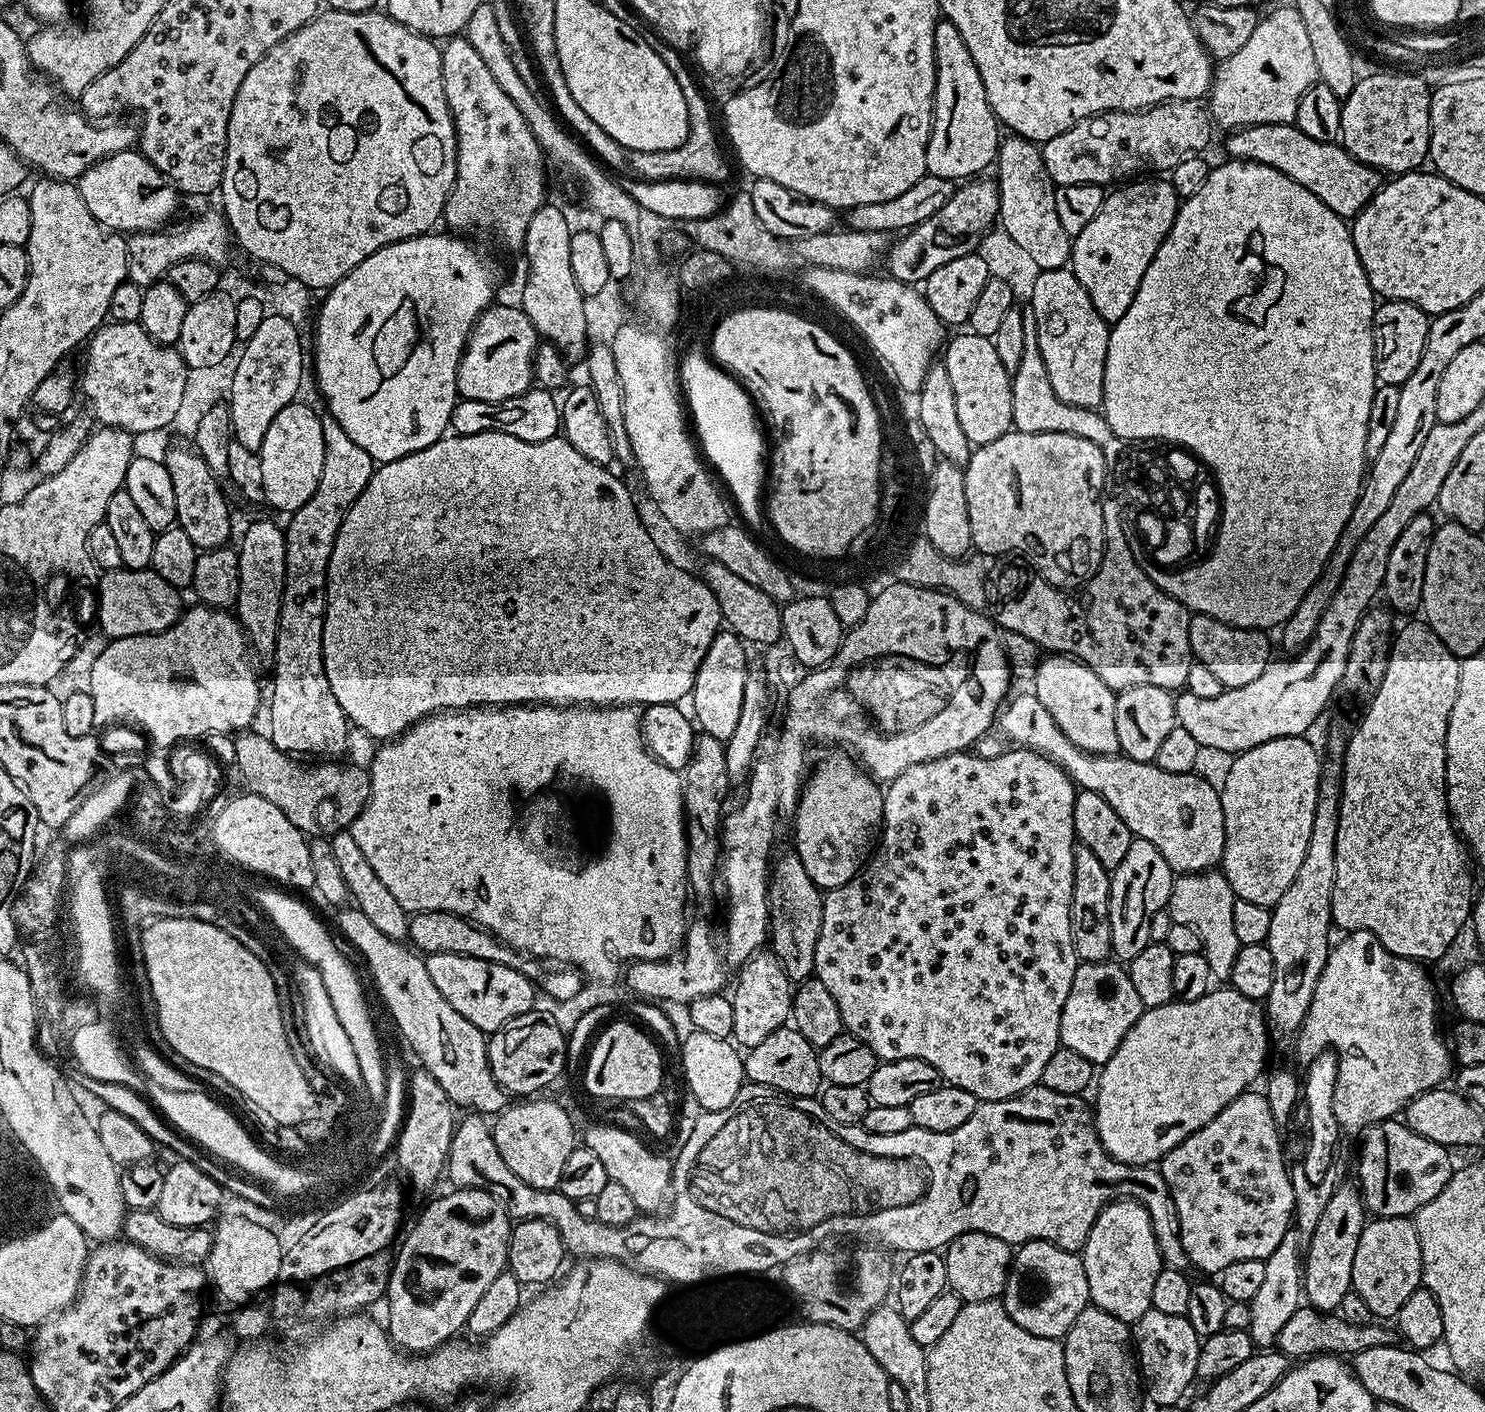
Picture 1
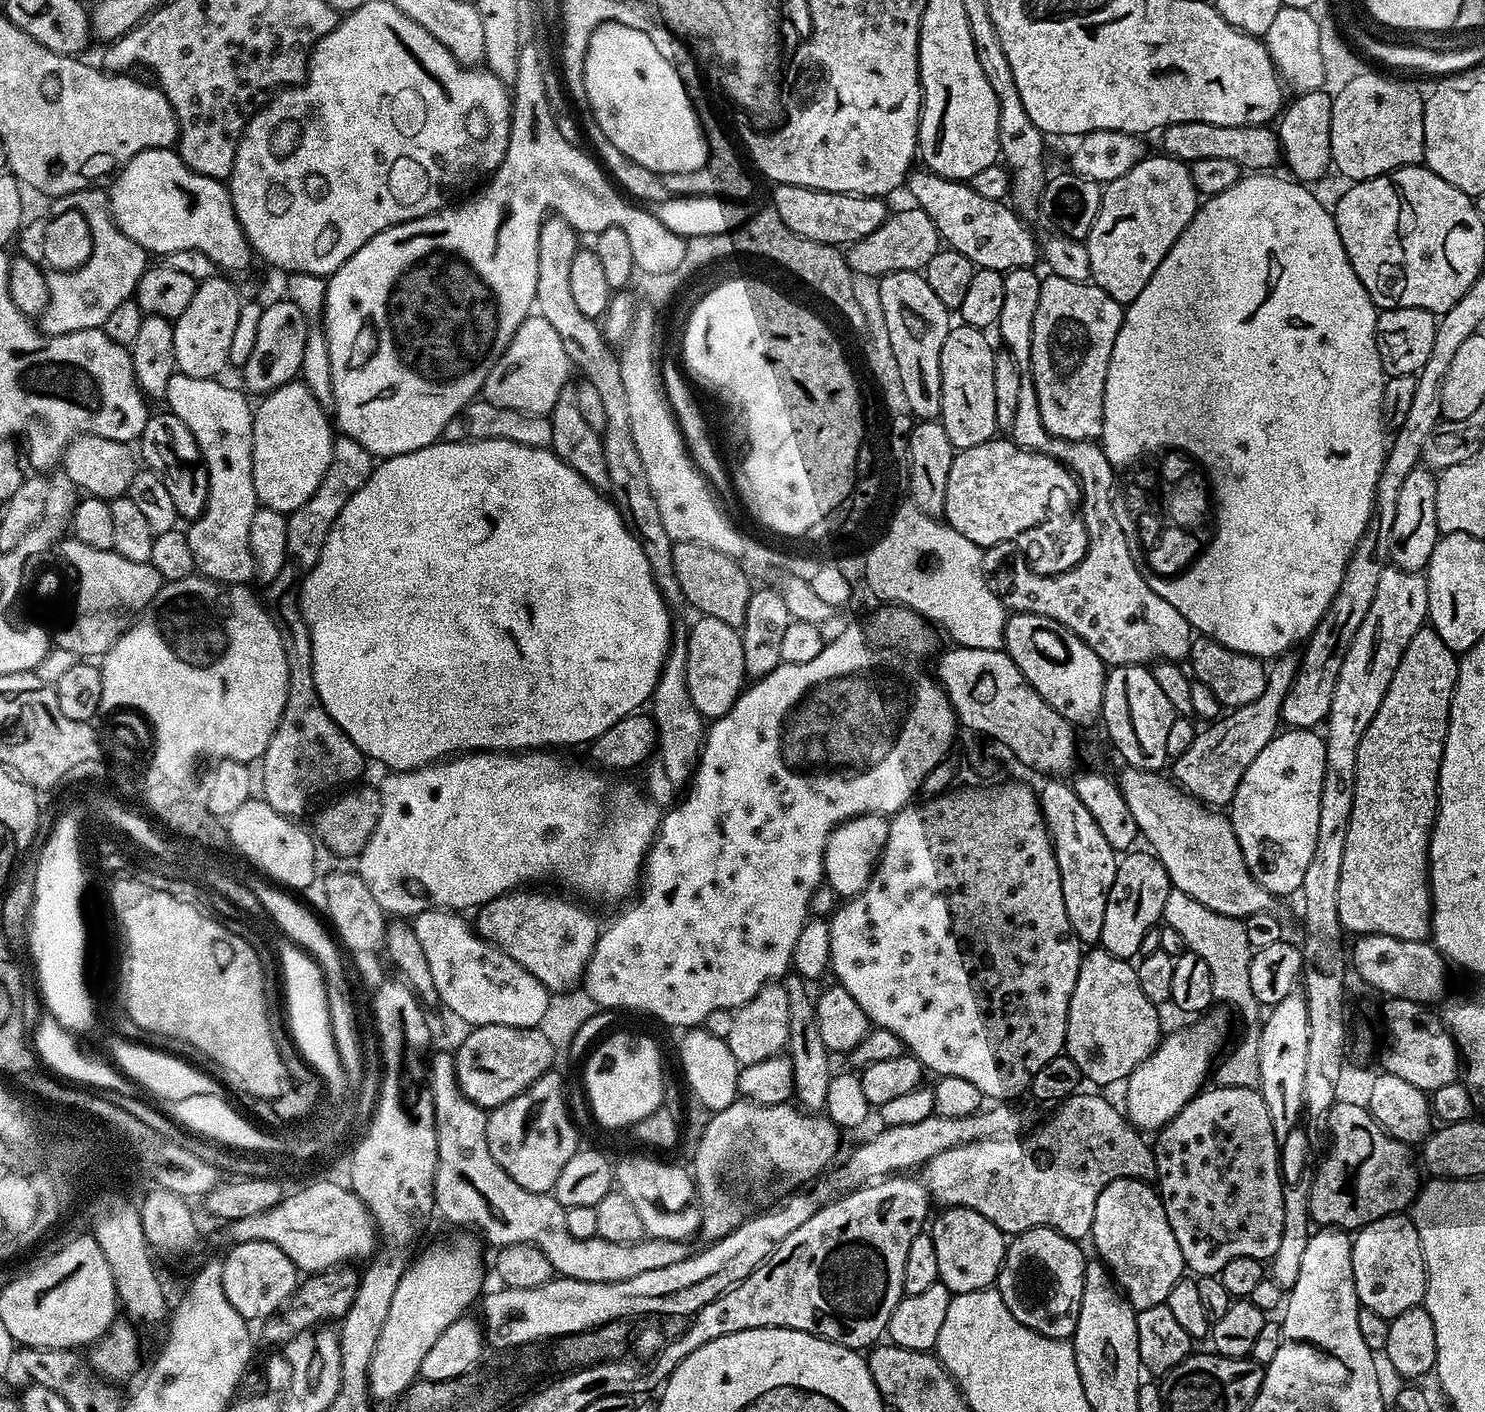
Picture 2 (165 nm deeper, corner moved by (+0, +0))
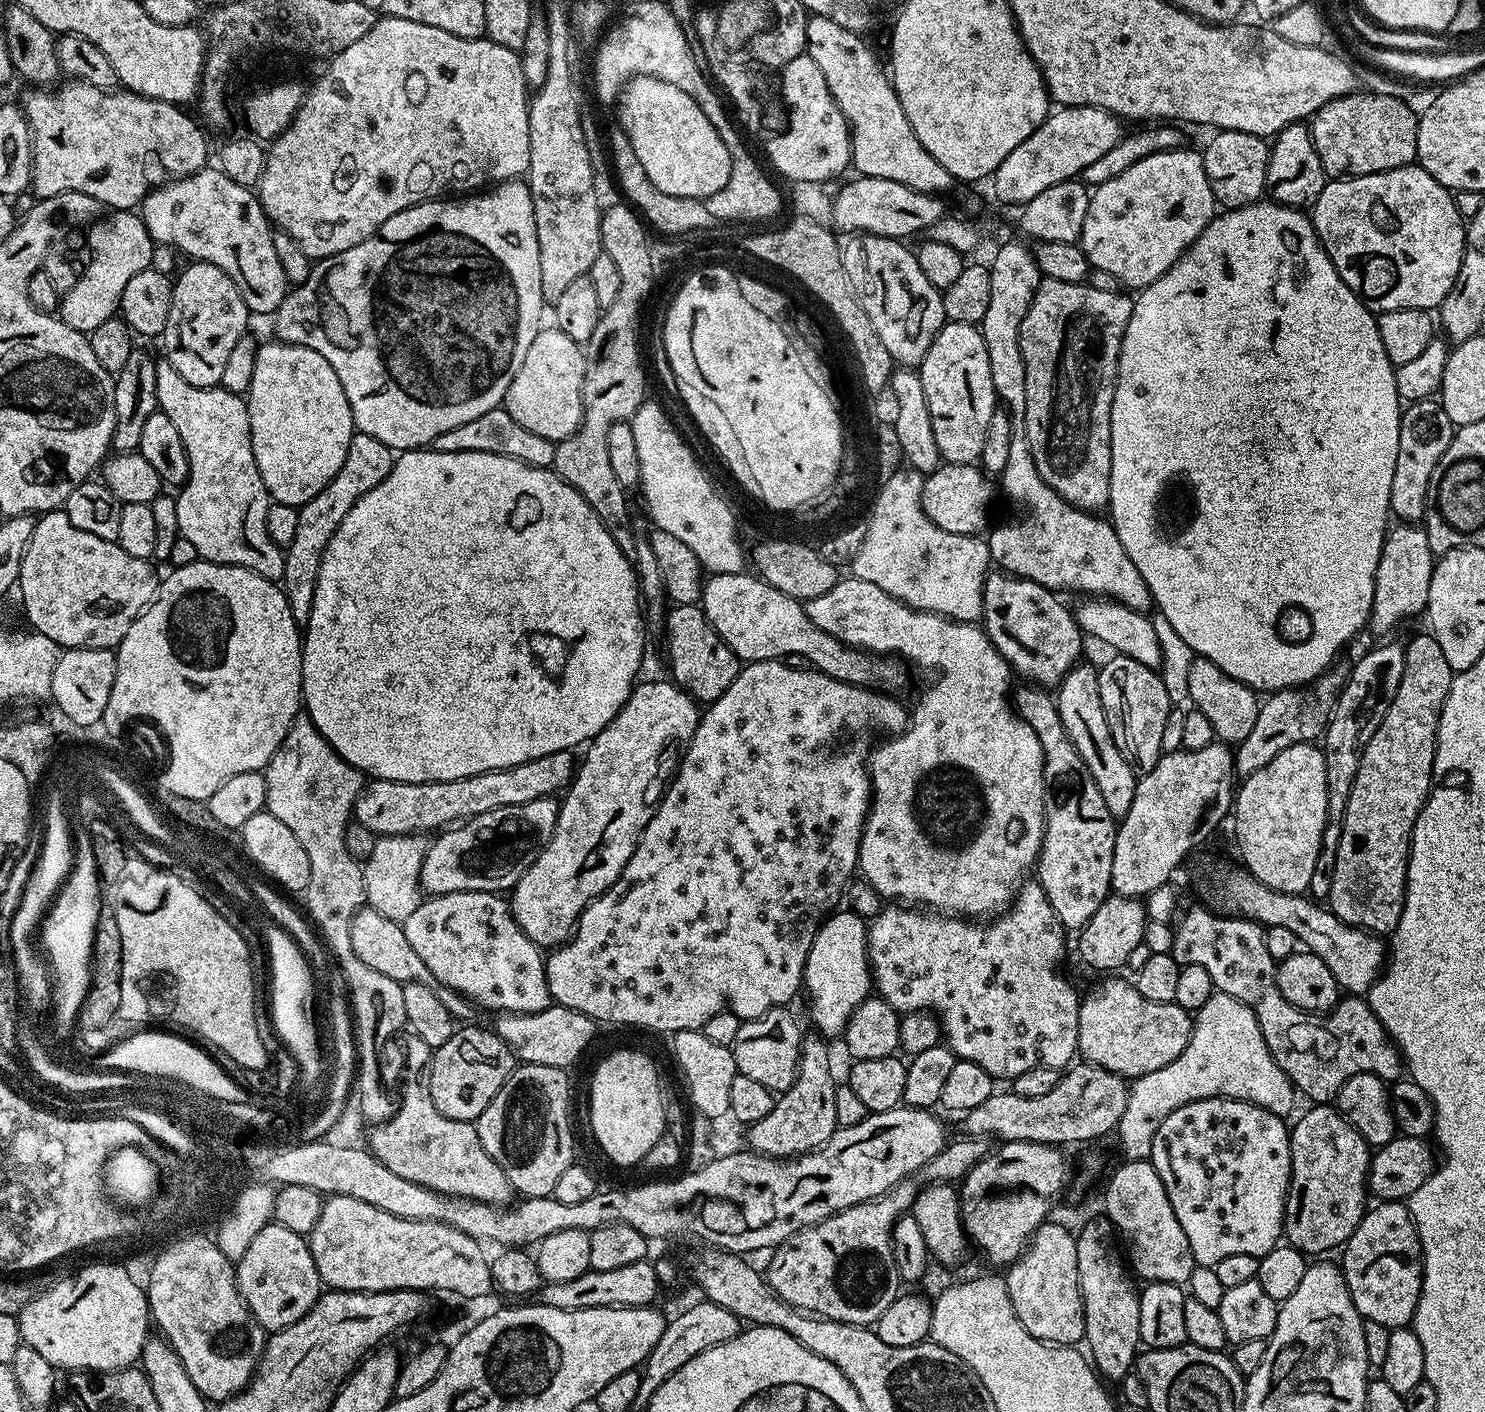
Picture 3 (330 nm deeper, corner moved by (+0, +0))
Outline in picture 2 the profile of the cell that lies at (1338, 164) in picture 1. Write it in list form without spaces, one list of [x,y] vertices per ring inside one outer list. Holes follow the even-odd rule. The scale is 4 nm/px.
[[[1186,122],[1172,124],[1163,129],[1160,140],[1163,155],[1176,160],[1191,162],[1202,158],[1227,158],[1237,164],[1241,170],[1252,174],[1264,174],[1282,160],[1279,135],[1271,127],[1254,126],[1214,126],[1210,122]],[[1272,131],[1272,132],[1271,132]]]

